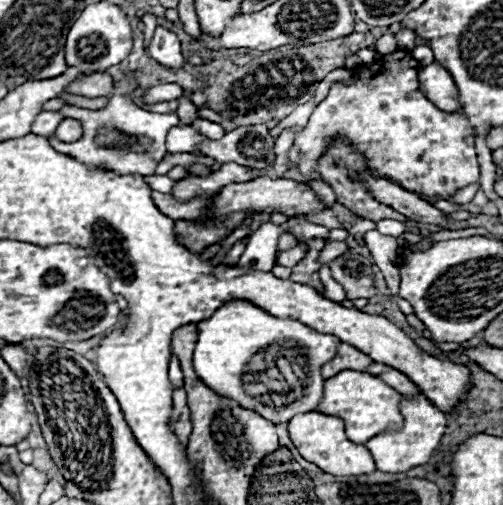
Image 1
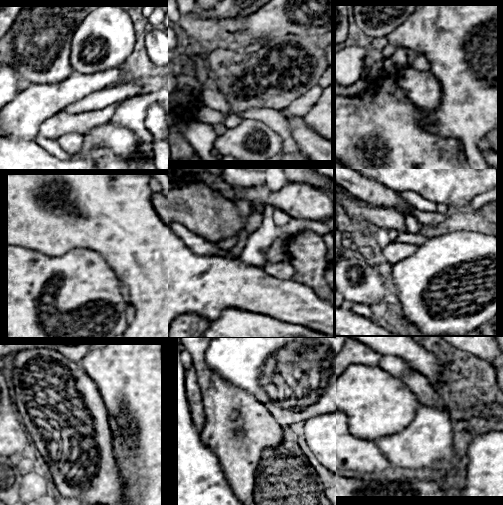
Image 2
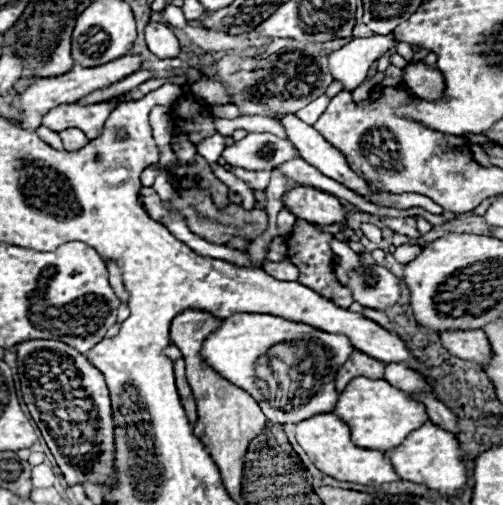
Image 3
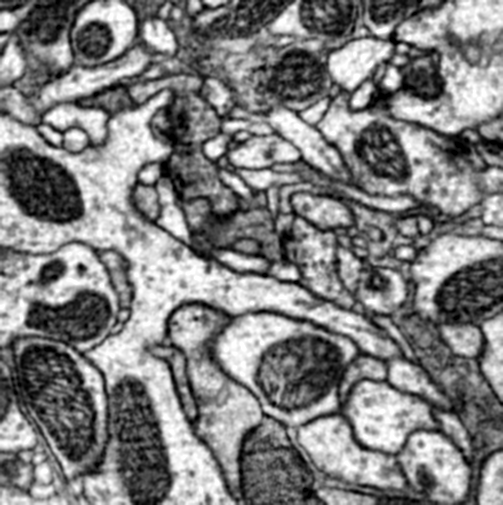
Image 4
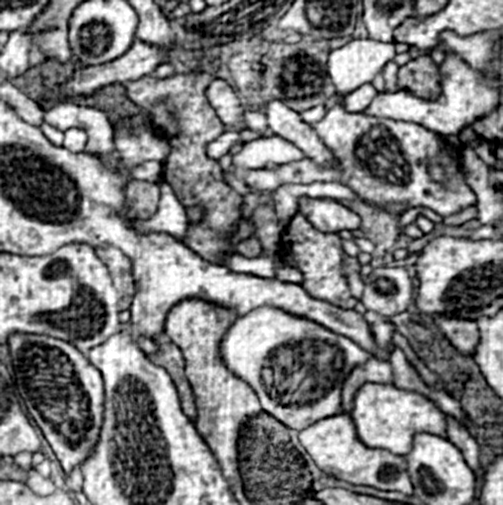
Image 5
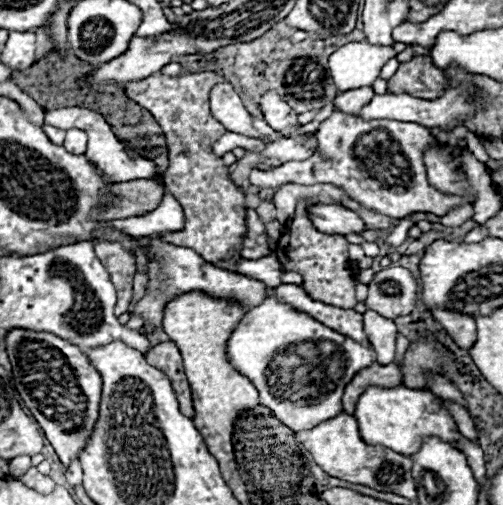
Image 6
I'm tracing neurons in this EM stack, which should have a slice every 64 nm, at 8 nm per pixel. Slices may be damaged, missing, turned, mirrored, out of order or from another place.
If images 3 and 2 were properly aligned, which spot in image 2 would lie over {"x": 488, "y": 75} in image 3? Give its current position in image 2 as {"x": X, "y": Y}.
{"x": 481, "y": 80}

